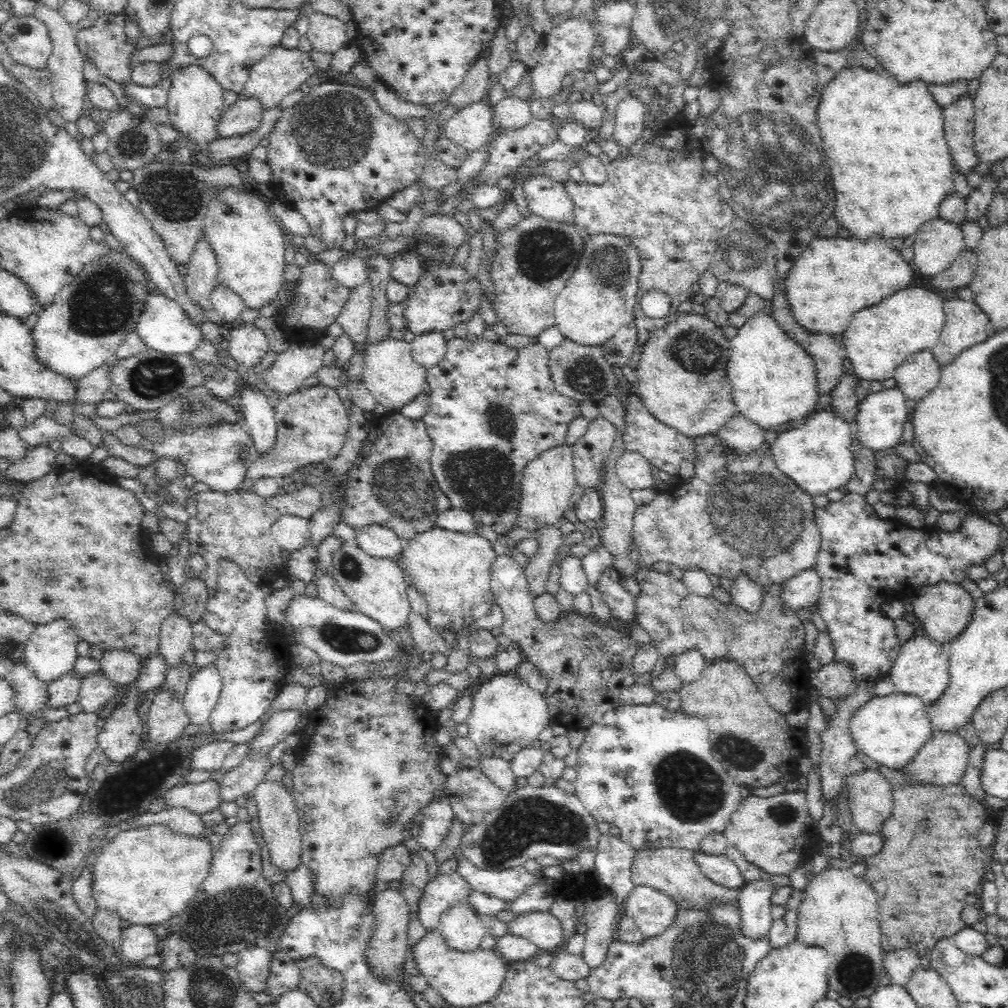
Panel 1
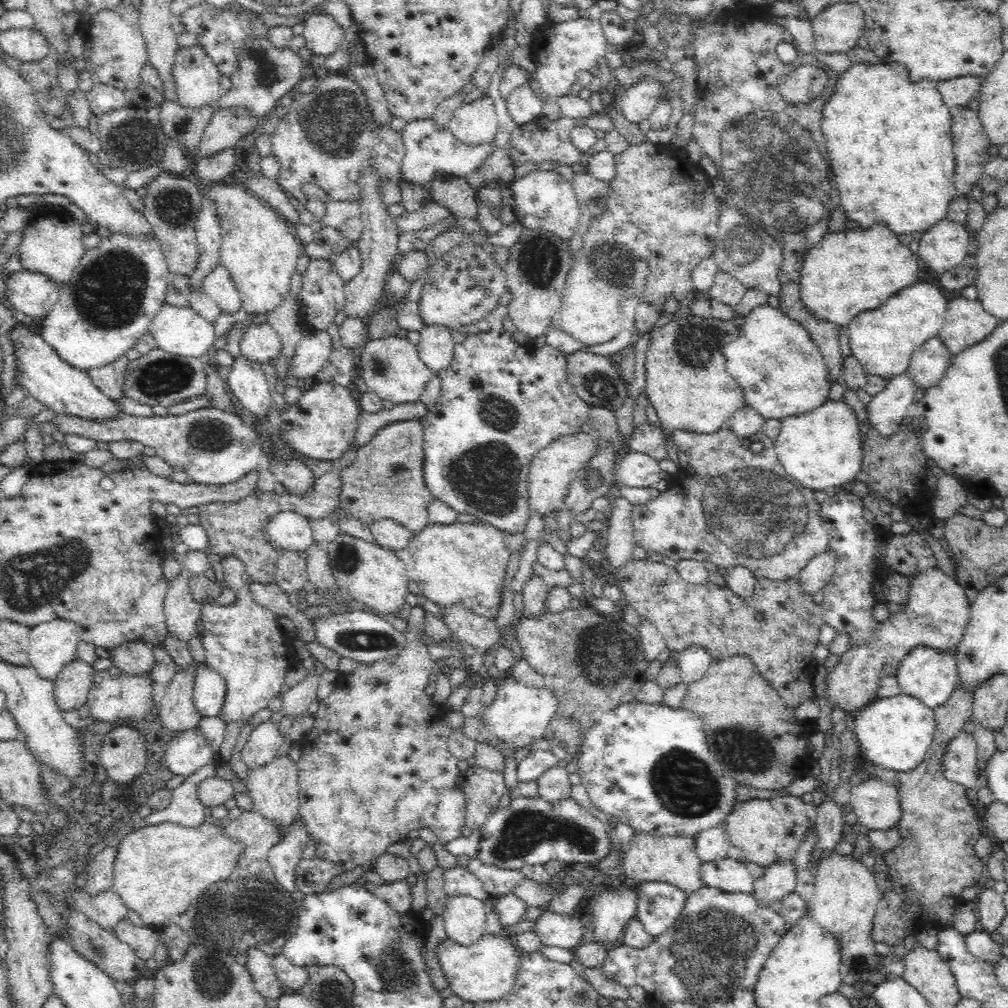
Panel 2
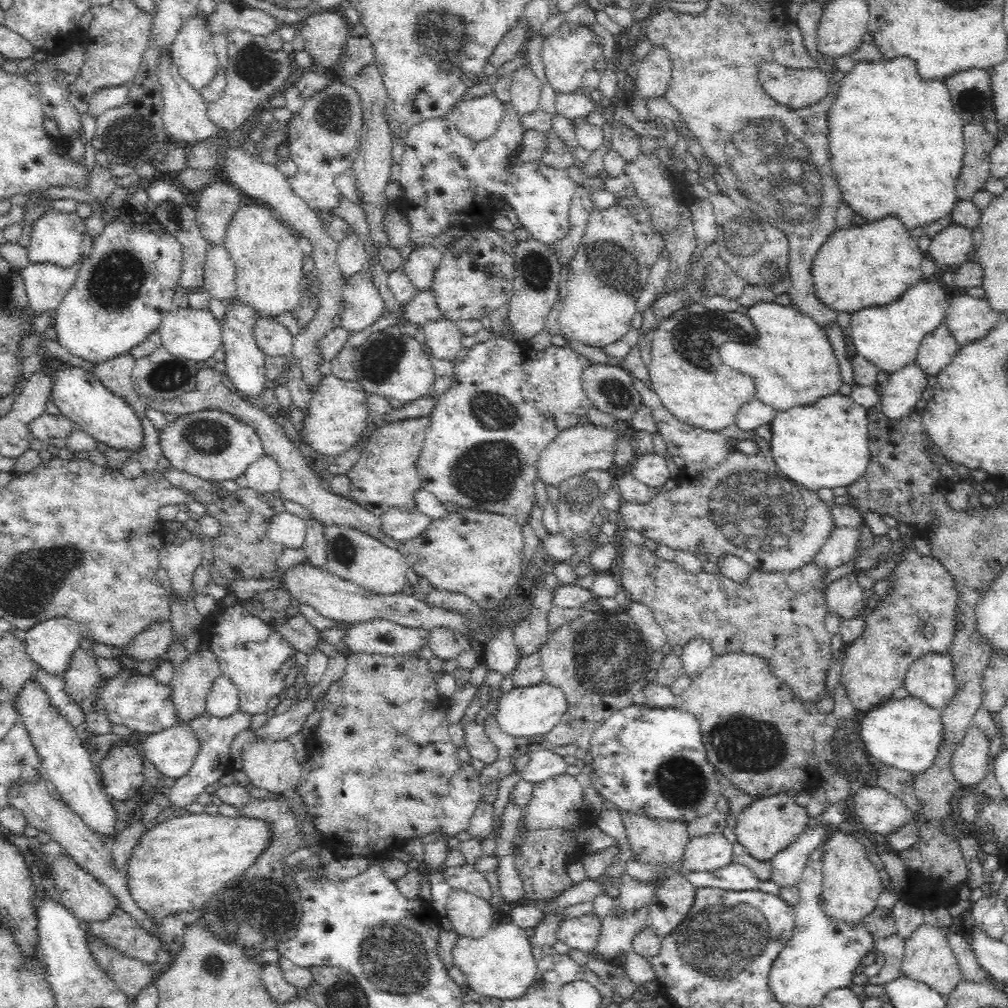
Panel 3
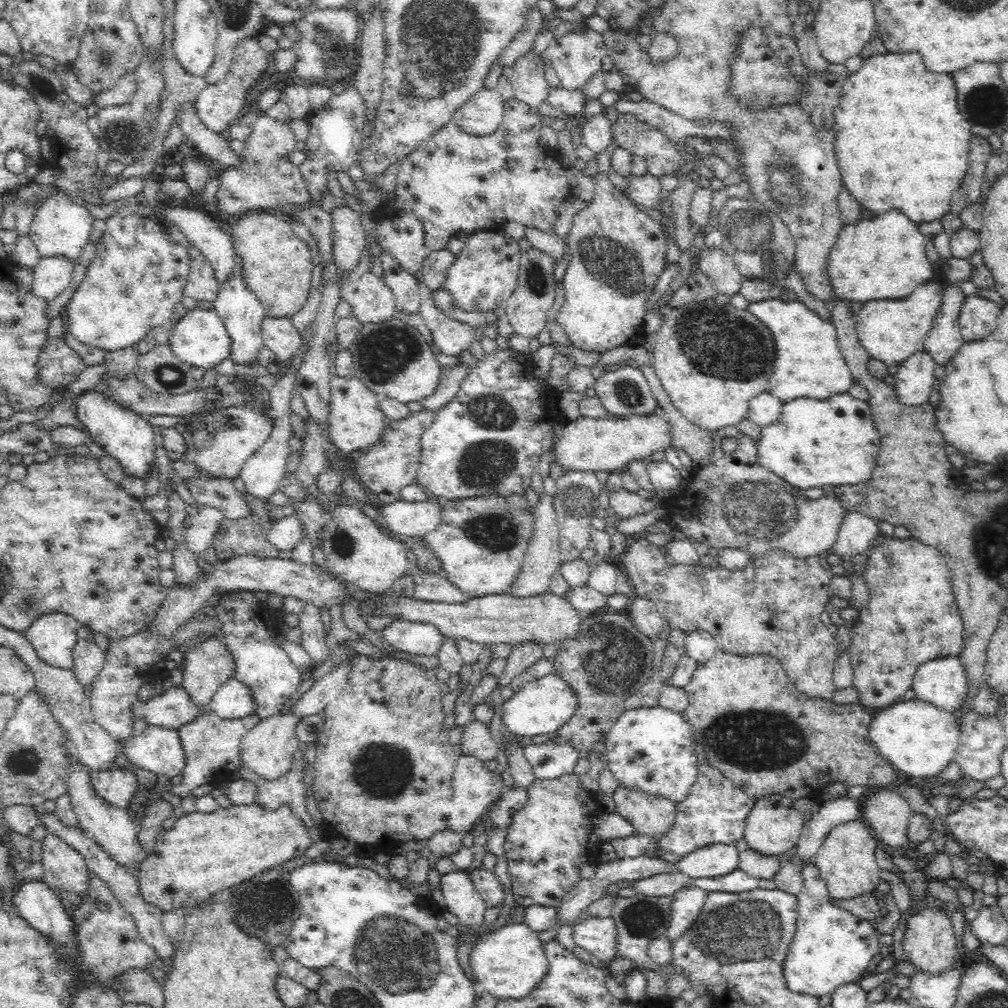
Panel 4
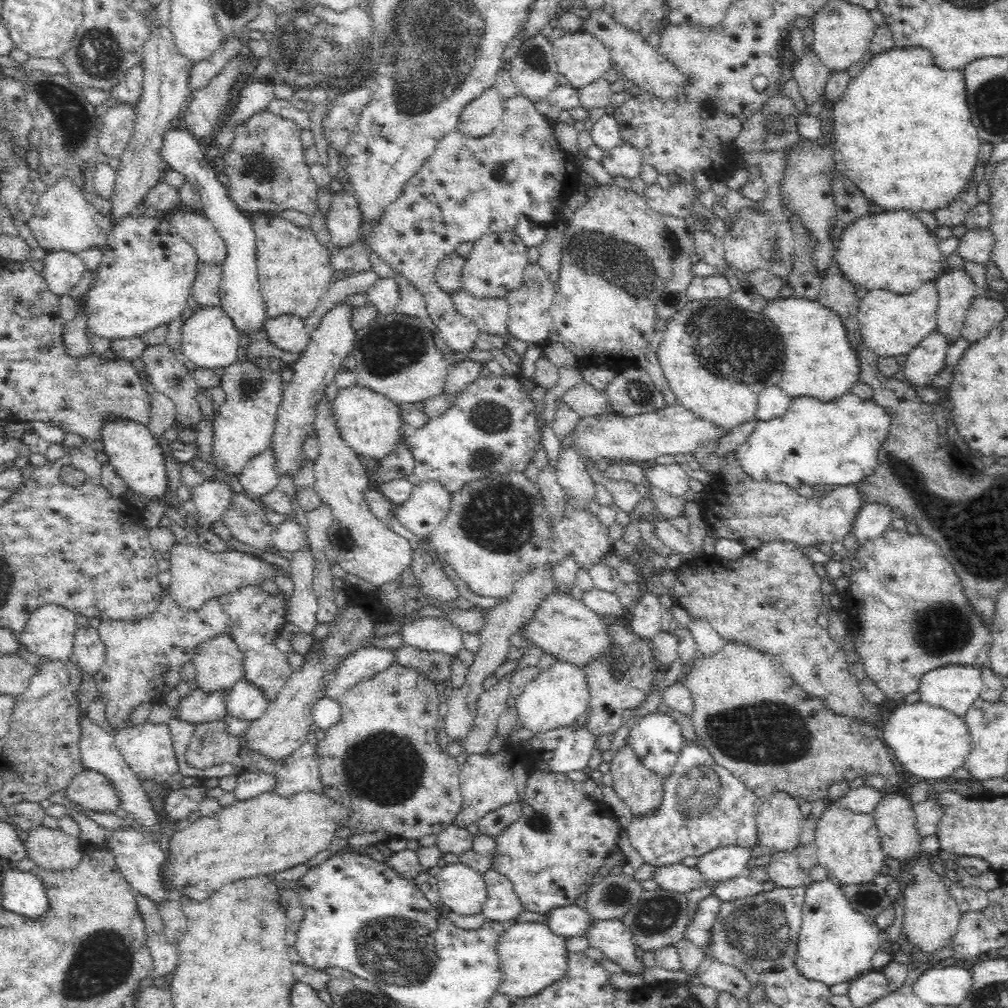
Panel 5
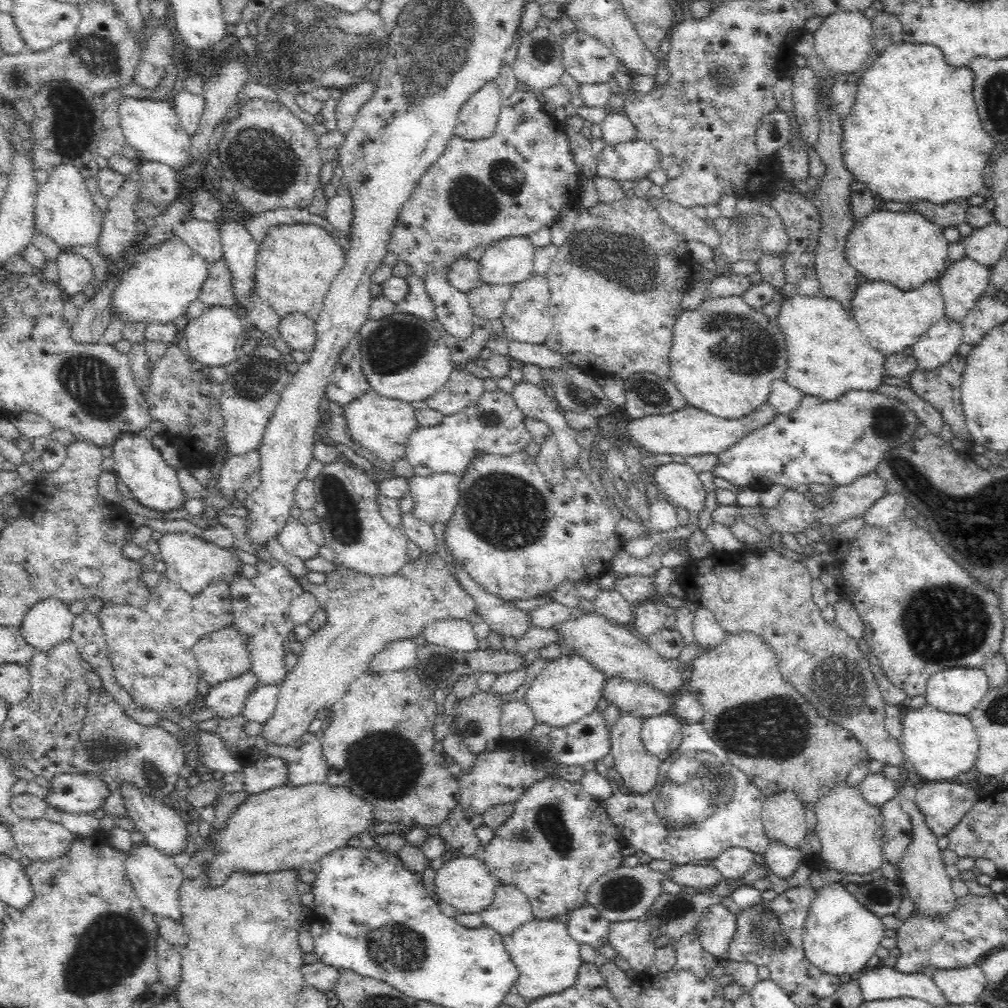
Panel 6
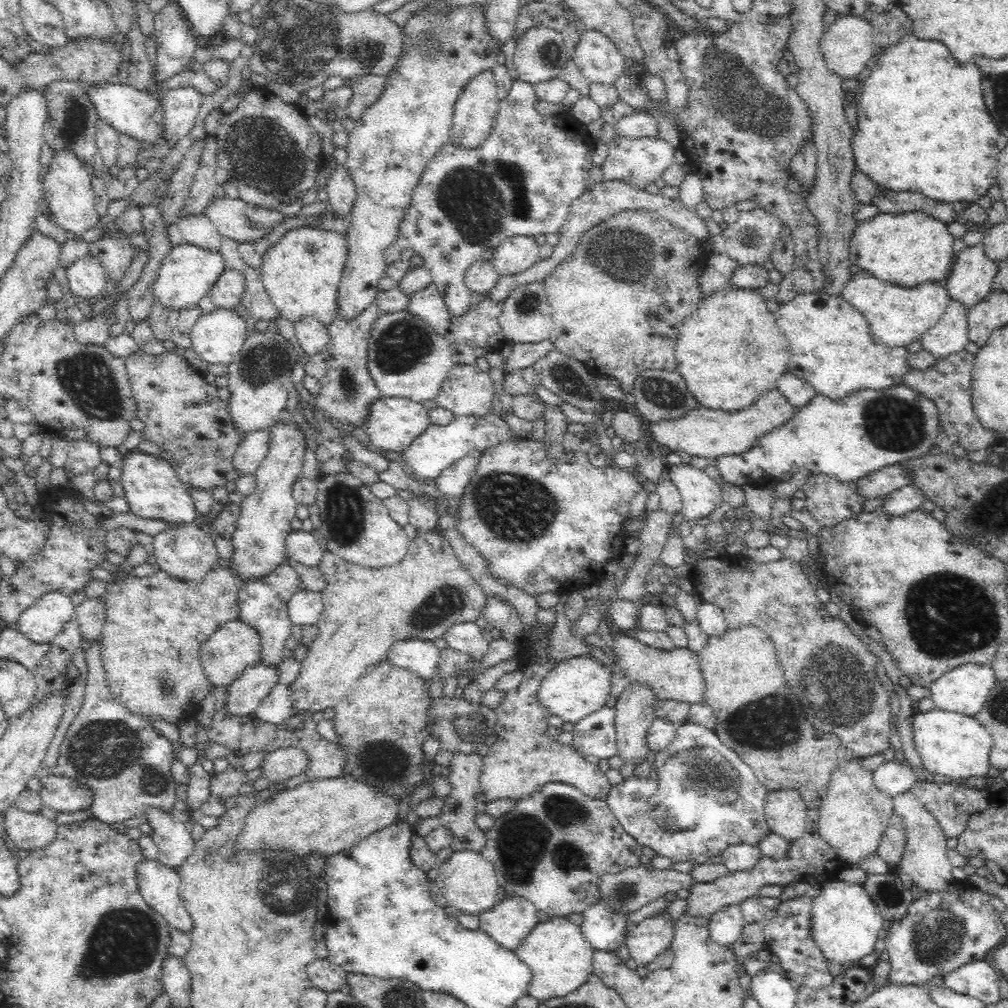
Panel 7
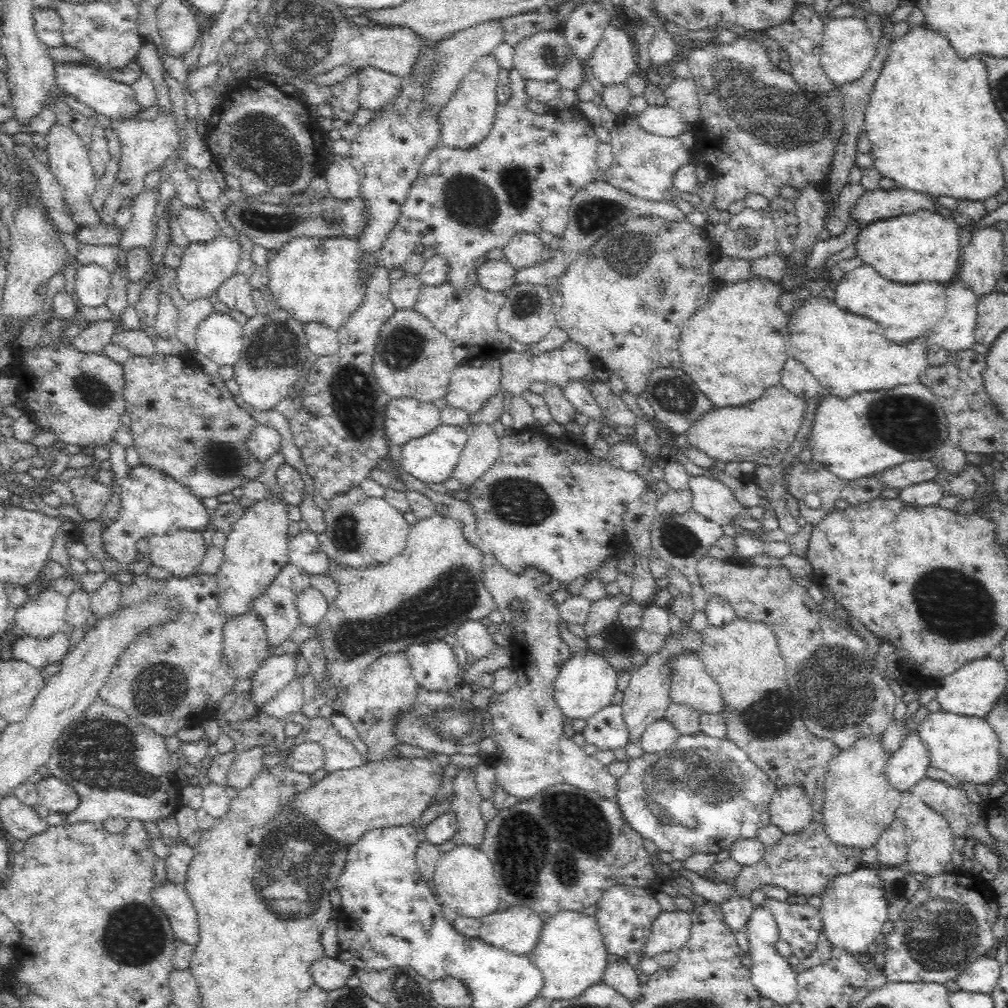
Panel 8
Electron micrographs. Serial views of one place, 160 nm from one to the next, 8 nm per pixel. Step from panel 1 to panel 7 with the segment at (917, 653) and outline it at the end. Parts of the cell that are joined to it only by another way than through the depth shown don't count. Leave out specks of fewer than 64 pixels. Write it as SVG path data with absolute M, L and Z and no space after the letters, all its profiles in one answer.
M966 663L943 674L928 688L938 709L974 717L998 682L992 663Z

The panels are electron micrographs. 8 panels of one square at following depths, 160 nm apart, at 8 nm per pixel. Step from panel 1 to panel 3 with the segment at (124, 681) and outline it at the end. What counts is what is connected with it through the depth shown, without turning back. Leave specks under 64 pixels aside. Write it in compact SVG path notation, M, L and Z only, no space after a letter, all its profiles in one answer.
M169 619L151 622L124 647L124 652L140 662L159 660L174 641L174 627Z

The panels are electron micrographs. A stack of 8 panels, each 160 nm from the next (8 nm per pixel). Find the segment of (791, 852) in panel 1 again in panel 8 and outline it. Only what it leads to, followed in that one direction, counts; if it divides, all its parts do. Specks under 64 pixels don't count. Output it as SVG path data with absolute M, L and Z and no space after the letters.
M797 784L784 785L774 792L769 807L772 824L780 827L784 834L797 833L813 826L813 803L805 788Z

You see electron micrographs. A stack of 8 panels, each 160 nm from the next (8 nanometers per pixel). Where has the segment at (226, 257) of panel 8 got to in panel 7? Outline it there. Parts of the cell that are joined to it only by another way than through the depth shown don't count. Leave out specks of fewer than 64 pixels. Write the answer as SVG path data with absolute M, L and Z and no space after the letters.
M190 243L174 246L160 264L158 280L154 286L156 302L175 310L196 307L202 298L209 297L210 290L224 274L227 265L220 250L210 250Z

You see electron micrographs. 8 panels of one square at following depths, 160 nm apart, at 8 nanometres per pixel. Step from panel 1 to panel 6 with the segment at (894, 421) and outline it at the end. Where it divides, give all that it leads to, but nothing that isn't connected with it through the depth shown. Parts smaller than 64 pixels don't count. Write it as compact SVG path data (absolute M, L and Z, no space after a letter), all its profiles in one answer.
M944 315L912 346L919 368L934 370L950 361L962 341L961 322Z

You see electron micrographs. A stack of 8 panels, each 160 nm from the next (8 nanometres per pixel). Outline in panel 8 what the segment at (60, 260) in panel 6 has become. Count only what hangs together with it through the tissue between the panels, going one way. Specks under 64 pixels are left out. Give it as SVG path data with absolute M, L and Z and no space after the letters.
M97 264L76 269L75 292L83 307L98 308L105 305L110 292L111 271Z

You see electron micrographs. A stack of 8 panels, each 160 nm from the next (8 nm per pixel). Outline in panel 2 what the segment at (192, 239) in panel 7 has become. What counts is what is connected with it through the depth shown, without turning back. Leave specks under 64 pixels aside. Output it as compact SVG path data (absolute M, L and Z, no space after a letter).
M218 262L218 264L202 277L201 286L211 300L216 302L221 313L235 314L240 308L240 296L230 271Z

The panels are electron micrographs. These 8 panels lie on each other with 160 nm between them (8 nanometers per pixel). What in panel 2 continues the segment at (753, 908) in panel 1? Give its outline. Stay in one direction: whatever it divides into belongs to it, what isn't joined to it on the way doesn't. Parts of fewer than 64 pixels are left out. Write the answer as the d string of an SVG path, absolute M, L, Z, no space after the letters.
M794 860L776 861L765 868L764 874L754 882L754 895L764 904L772 904L796 886L796 863Z

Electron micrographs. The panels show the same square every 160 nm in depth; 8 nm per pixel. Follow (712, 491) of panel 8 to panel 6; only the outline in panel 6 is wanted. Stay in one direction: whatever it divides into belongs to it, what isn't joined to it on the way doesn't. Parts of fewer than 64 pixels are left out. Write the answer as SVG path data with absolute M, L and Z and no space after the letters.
M670 461L651 470L658 489L690 516L698 516L704 510L709 492L706 492L698 474L687 463Z

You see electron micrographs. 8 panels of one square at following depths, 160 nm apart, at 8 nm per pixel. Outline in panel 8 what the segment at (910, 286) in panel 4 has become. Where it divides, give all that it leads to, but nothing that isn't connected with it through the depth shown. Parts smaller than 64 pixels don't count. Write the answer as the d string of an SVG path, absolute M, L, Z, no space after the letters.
M920 209L910 214L878 220L862 228L855 238L856 256L872 265L882 277L901 283L930 281L948 284L961 266L959 225L936 210Z

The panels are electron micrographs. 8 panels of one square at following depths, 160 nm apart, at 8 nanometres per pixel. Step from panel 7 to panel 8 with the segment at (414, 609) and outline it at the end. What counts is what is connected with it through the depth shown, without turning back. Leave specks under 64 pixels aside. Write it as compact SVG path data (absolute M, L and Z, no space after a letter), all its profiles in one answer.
M434 511L411 526L404 550L388 562L372 568L348 568L332 562L328 576L339 584L340 595L318 622L319 641L326 657L326 669L336 689L350 686L380 655L406 651L408 646L442 640L466 621L483 620L497 609L496 601L482 577L484 555L464 535L464 521Z

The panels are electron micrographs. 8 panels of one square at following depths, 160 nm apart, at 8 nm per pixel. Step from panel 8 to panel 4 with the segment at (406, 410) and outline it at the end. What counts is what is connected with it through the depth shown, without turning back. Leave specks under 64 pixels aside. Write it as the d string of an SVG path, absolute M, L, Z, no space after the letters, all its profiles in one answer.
M338 376L332 377L330 382L330 435L334 445L341 451L342 455L356 450L368 450L375 445L378 445L385 436L384 428L388 426L386 415L378 405L377 394L374 394L366 385L355 377L341 378Z

